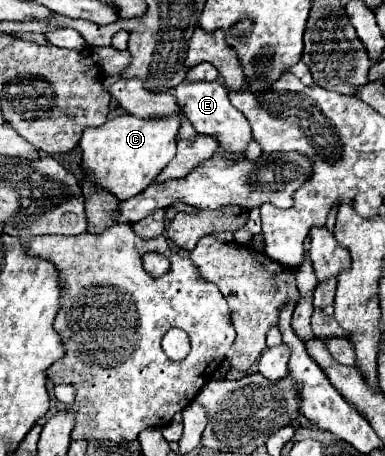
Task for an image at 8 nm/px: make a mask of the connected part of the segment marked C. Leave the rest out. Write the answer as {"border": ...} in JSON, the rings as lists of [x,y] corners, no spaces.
{"border":[[[132,113],[108,117],[104,125],[84,129],[84,135],[80,139],[82,163],[98,185],[114,193],[120,201],[130,199],[144,191],[156,179],[156,175],[168,165],[168,161],[176,153],[178,129],[180,115],[176,113],[152,119],[140,119]]]}

